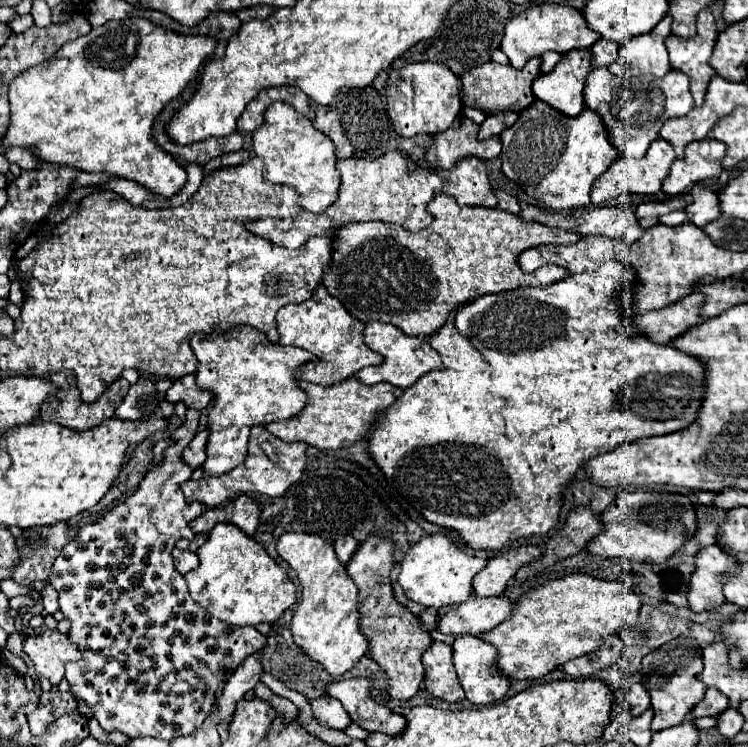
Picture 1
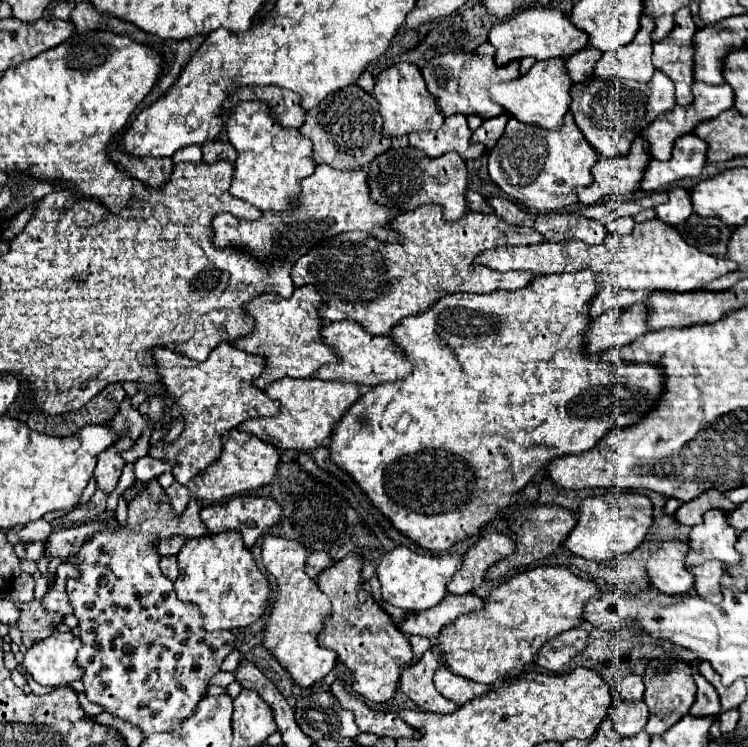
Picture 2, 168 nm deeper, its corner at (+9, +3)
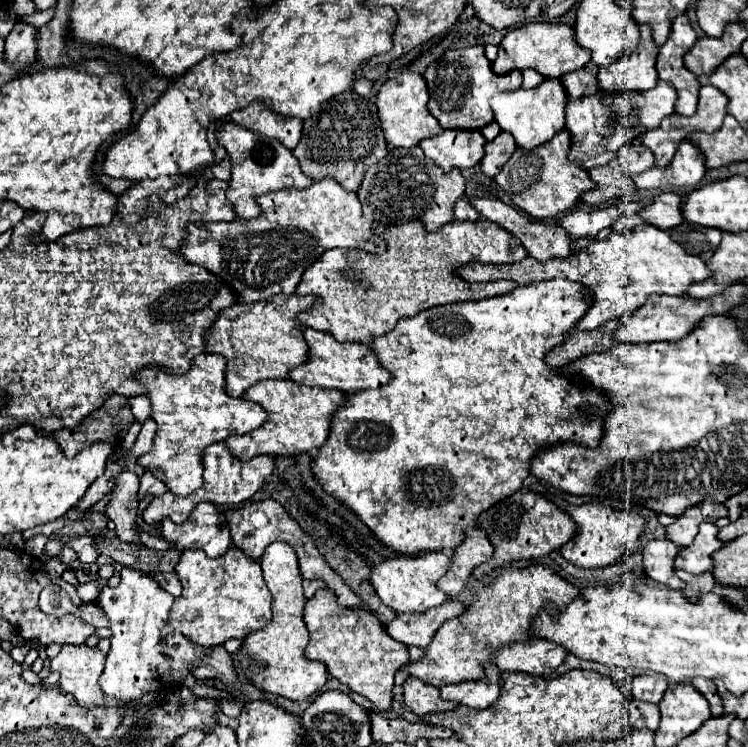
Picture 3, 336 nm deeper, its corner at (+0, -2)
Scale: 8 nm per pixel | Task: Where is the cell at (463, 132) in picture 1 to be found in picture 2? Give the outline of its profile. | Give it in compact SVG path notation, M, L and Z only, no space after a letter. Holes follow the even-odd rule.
M452 115L444 119L438 131L410 133L410 145L422 149L428 157L440 157L448 151L456 151L464 161L484 155L484 145L472 143L472 131L464 115Z

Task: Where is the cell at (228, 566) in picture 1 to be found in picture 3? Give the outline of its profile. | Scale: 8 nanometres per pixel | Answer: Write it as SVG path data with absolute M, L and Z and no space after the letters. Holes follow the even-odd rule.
M239 548L227 550L219 558L209 558L203 550L185 550L175 568L183 584L183 594L175 600L171 618L175 630L187 634L201 646L219 646L229 638L243 638L269 622L271 594L265 586L257 560L251 560Z

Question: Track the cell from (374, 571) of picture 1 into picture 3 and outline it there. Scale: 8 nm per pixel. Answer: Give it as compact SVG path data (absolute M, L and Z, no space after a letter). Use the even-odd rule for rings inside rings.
M329 588L317 590L315 596L307 600L305 622L311 634L305 650L307 658L325 662L333 678L371 700L379 710L389 710L393 702L395 672L409 662L407 646L393 640L371 610L341 606L335 598L335 592Z

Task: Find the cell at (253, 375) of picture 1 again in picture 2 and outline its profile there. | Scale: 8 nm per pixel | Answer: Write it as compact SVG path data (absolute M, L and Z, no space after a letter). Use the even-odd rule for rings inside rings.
M220 343L206 361L190 361L188 357L168 351L168 349L154 349L152 357L156 359L156 371L160 383L168 397L174 399L178 407L184 429L180 437L172 443L158 441L148 455L152 457L172 457L178 465L174 465L172 475L178 483L186 485L186 481L194 479L202 469L206 469L214 459L220 457L222 443L220 437L230 429L238 427L242 421L250 417L266 417L278 413L280 403L272 401L264 395L264 391L256 389L252 381L262 373L264 359L242 353L240 349L232 347L230 343Z

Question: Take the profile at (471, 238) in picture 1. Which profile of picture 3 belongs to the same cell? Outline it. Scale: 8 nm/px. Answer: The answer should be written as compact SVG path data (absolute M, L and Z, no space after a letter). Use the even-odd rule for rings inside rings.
M413 220L393 226L393 242L387 242L385 254L369 254L357 248L327 250L305 270L303 280L297 286L297 294L317 296L317 304L301 314L301 322L333 334L339 342L349 340L369 344L375 336L393 330L397 320L415 316L427 308L503 296L517 286L511 286L509 280L471 284L455 274L455 266L471 262L509 264L521 261L527 251L522 244L516 247L513 241L511 233L491 220L455 220L437 232L427 232L421 220Z

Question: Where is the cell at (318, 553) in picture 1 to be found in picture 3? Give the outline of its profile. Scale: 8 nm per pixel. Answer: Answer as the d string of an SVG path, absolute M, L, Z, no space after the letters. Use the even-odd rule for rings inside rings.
M273 542L261 556L261 568L267 588L273 596L273 616L261 630L247 636L241 646L243 654L247 652L253 660L259 662L239 662L239 666L257 688L291 700L305 700L327 682L329 672L323 662L315 662L305 656L305 648L309 644L309 630L303 620L303 606L307 598L303 596L303 576L299 570L297 554L289 544Z

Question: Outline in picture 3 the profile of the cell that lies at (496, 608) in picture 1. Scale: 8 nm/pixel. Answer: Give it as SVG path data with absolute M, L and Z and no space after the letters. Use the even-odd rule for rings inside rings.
M449 598L443 606L437 606L435 610L427 610L427 614L397 614L393 622L387 624L387 632L397 642L403 642L405 646L429 646L435 638L441 624L449 618L457 618L467 610L463 602L457 598Z

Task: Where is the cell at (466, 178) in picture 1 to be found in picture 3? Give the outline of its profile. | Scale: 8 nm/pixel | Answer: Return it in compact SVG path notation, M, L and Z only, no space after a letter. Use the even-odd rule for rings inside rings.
M419 146L391 148L383 160L367 170L357 194L363 204L363 214L375 222L403 224L407 220L421 220L427 230L435 232L439 226L455 220L453 206L465 196L465 178L459 168L443 172Z

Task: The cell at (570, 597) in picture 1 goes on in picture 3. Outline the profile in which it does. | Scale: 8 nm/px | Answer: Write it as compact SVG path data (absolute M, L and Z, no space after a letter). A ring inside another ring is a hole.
M529 566L513 572L505 570L493 580L493 584L477 592L477 600L467 608L465 614L443 624L431 646L425 648L425 656L415 664L407 664L405 670L411 676L417 676L437 688L445 684L485 678L487 674L483 664L495 664L495 656L503 646L513 642L529 642L535 638L531 636L531 626L539 610L543 610L547 604L553 604L551 614L559 616L559 612L569 606L579 596L579 592L581 590L577 586L563 580L545 566Z

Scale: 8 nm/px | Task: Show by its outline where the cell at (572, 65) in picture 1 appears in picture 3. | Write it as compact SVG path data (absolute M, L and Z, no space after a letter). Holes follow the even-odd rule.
M547 78L537 88L513 90L513 92L499 92L491 98L491 108L495 114L495 122L501 130L511 132L515 136L517 146L521 148L535 148L539 144L549 142L559 130L565 128L565 106L569 98L559 78Z

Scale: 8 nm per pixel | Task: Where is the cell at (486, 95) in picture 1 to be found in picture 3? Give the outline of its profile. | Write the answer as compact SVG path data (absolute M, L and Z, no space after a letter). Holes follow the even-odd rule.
M471 46L463 50L449 50L433 62L423 78L427 80L429 88L429 110L439 120L443 128L483 128L489 122L493 122L493 110L489 106L489 100L493 92L505 92L515 90L521 86L521 72L511 70L507 74L495 74L491 70L491 62L485 56L483 46Z

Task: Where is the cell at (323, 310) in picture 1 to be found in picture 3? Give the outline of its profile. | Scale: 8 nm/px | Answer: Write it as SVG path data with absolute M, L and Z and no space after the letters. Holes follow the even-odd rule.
M271 296L265 302L259 304L239 304L231 306L227 310L219 312L219 320L215 320L215 330L207 334L207 352L211 354L223 354L227 358L227 394L243 396L243 392L251 386L255 386L261 380L273 380L273 378L287 378L287 374L297 368L299 364L305 364L309 358L307 342L303 338L303 324L299 322L299 314L309 310L315 304L315 296Z

